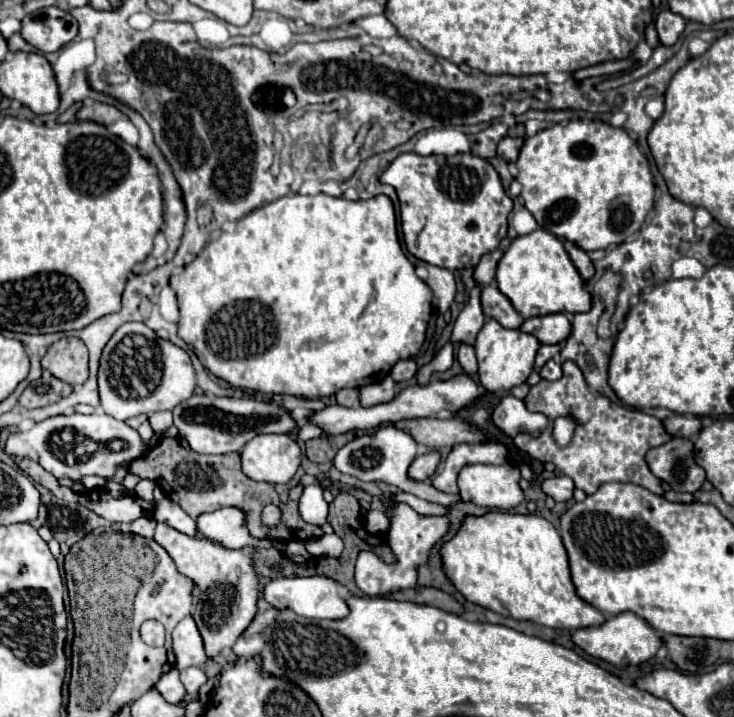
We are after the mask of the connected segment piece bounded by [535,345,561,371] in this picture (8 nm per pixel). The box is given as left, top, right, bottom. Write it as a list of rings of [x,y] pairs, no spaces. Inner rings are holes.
[[[541,345],[537,351],[537,359],[535,359],[535,369],[539,371],[549,359],[553,359],[555,353],[561,351],[561,345]]]

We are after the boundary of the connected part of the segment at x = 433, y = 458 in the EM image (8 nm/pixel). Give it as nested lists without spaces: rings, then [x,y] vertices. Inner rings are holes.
[[[429,451],[425,455],[419,455],[409,467],[409,477],[415,481],[427,481],[435,473],[439,461],[441,461],[439,451]]]

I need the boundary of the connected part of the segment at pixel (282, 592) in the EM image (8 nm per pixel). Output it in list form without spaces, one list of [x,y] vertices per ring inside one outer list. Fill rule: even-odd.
[[[325,575],[279,577],[267,583],[263,595],[265,595],[265,601],[269,601],[275,609],[291,609],[297,615],[309,617],[309,619],[343,619],[349,615],[347,591],[343,589],[341,583]],[[339,587],[341,587],[341,597],[339,597]]]

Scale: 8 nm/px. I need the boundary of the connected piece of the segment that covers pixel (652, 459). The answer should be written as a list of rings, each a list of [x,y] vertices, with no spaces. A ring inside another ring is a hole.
[[[675,437],[665,445],[659,445],[655,449],[647,451],[647,465],[653,471],[653,475],[657,475],[661,481],[669,483],[673,491],[689,491],[695,493],[699,491],[699,487],[705,481],[705,471],[695,463],[695,455],[693,455],[693,441],[685,439],[685,437]]]

